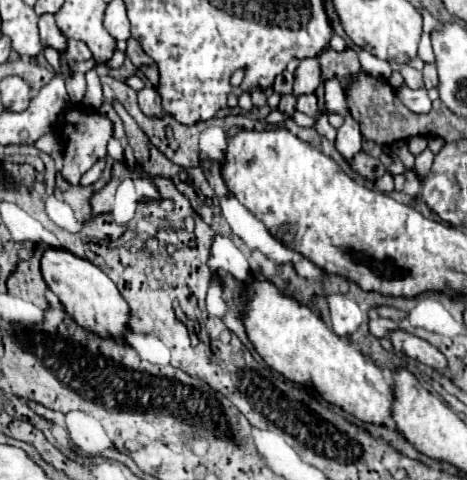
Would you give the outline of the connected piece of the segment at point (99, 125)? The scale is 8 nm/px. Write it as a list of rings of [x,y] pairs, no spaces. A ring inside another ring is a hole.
[[[70,108],[64,114],[64,168],[62,168],[62,176],[72,182],[78,184],[80,176],[90,170],[100,158],[106,156],[106,144],[112,138],[112,122],[108,118],[104,118],[98,112],[86,112],[80,108]]]

